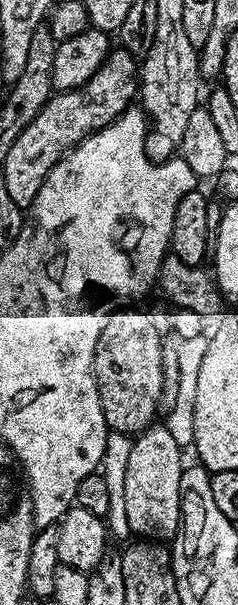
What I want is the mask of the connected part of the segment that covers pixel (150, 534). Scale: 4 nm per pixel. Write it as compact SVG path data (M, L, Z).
M152 425L132 440L124 475L124 515L130 534L136 538L167 543L176 537L180 527L181 477L185 468L181 449L181 442L165 425Z

